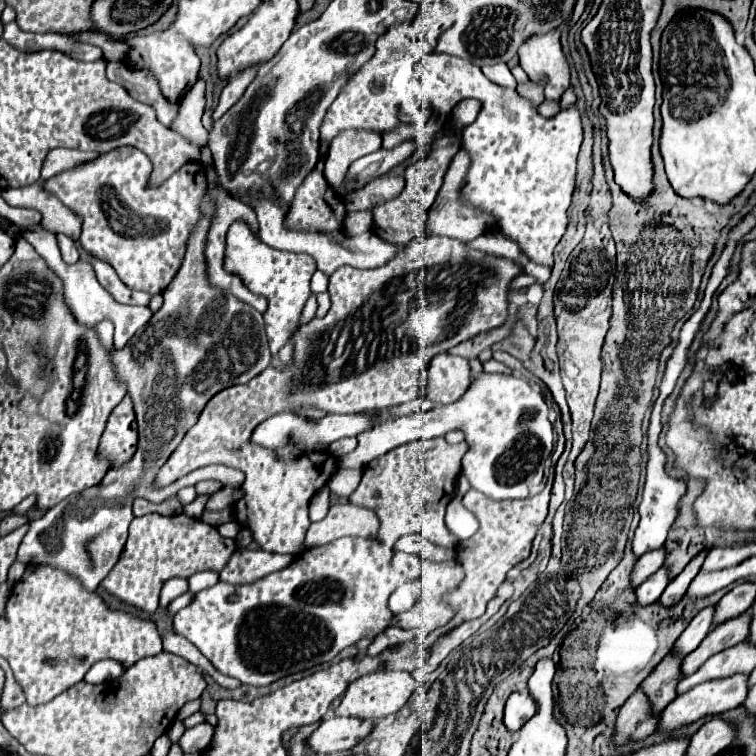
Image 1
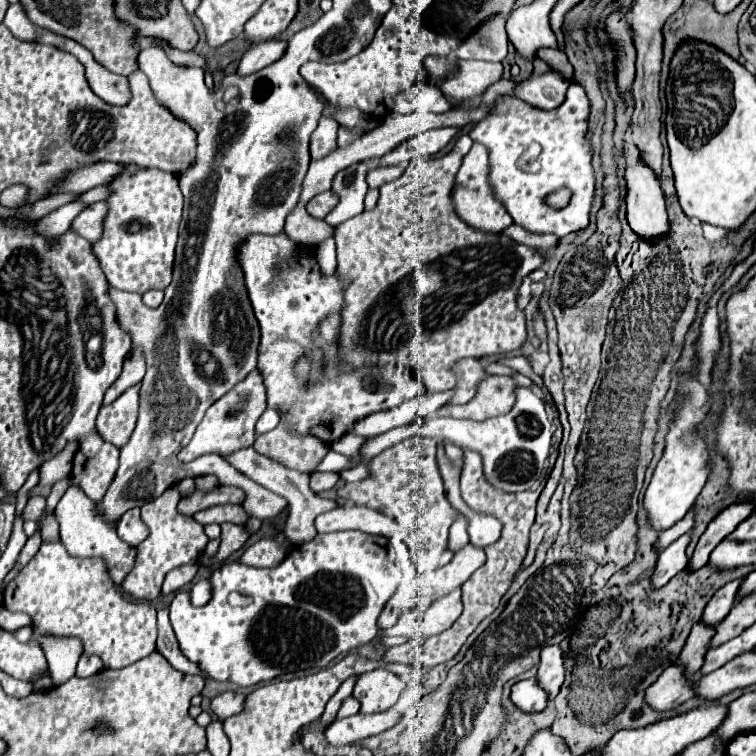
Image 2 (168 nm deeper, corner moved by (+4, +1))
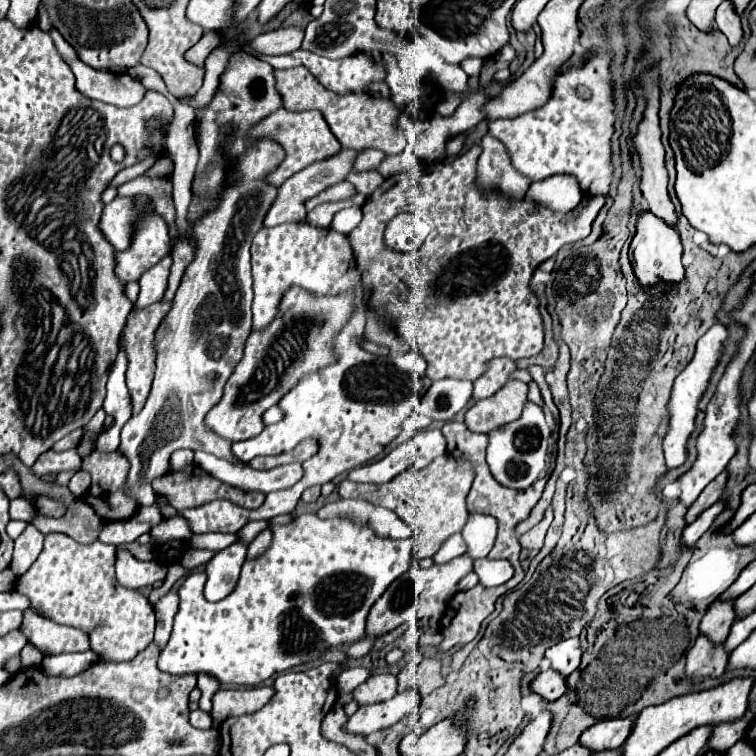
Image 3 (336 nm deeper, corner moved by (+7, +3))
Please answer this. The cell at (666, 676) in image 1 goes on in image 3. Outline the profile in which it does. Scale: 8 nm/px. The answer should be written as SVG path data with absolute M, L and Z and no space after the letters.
M717 600L701 620L701 634L709 636L713 642L723 642L729 636L729 628L735 620L735 600Z

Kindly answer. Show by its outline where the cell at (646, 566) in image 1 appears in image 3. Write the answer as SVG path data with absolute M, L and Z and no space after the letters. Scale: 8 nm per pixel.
M729 470L721 472L721 474L701 492L701 496L693 502L693 506L689 506L687 524L691 524L703 510L707 510L711 504L715 504L715 502L721 498L721 494L723 494L723 490L725 490L725 484L727 484L727 478L729 478Z

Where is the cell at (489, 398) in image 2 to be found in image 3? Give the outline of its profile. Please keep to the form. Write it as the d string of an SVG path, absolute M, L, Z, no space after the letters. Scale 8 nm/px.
M511 380L501 392L491 398L475 402L465 414L465 424L473 432L489 434L513 420L517 420L527 402L527 384Z

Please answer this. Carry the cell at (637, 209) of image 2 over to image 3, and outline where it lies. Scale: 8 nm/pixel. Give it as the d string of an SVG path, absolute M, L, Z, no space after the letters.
M643 212L637 222L637 234L631 240L629 258L641 288L651 288L651 284L659 282L675 286L685 278L685 268L681 264L681 240L677 230L661 224L661 220L657 220L657 216L651 212Z

